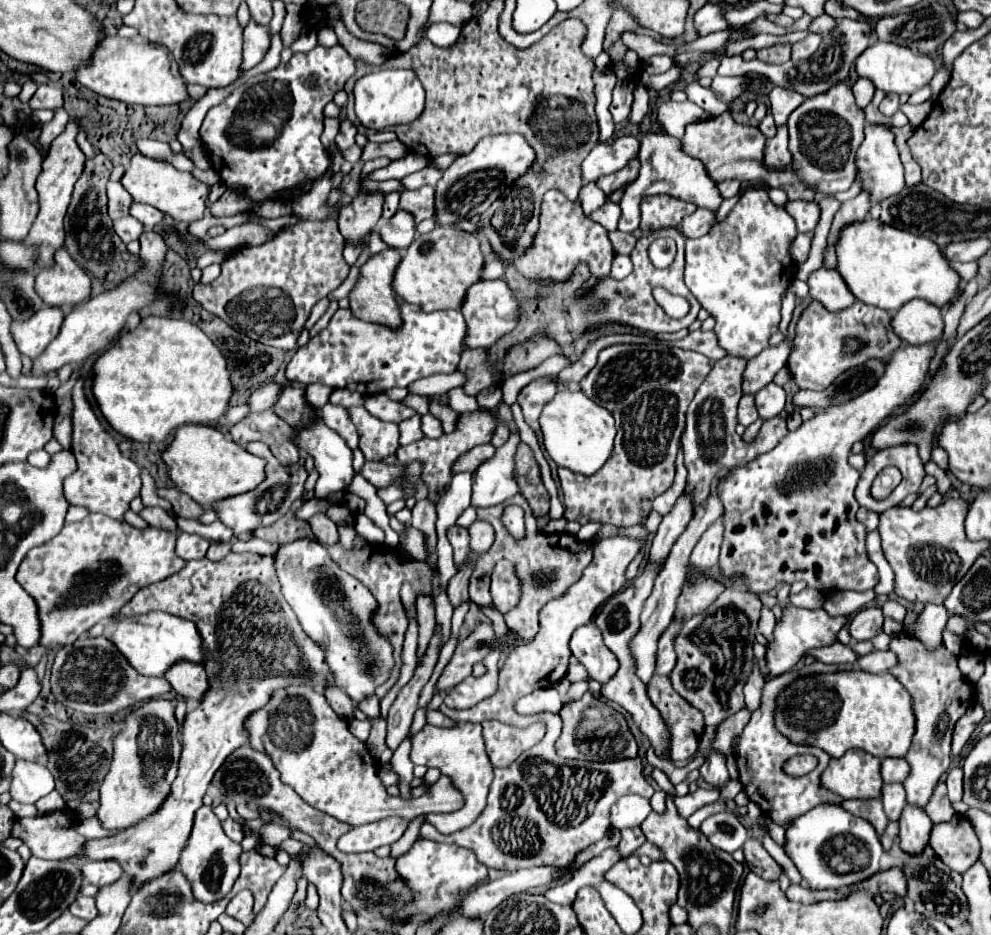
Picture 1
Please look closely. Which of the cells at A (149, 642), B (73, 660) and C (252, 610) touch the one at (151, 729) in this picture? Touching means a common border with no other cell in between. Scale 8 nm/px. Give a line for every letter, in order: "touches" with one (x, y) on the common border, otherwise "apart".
A: apart
B: touches (149, 701)
C: touches (170, 789)

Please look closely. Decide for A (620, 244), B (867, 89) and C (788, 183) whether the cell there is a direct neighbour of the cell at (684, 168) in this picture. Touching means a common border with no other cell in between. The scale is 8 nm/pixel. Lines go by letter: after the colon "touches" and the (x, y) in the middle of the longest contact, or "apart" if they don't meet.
A: touches (626, 233)
B: apart
C: touches (697, 159)

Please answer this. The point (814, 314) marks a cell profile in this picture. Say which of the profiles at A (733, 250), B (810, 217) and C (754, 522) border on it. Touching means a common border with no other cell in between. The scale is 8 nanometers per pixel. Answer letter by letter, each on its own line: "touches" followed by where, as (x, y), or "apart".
A: apart
B: apart
C: touches (895, 350)

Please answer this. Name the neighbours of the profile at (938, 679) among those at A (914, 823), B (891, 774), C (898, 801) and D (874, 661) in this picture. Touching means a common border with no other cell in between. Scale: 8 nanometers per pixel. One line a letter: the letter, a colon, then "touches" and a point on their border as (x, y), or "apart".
A: touches (916, 805)
B: touches (910, 769)
C: touches (905, 793)
D: touches (895, 657)

